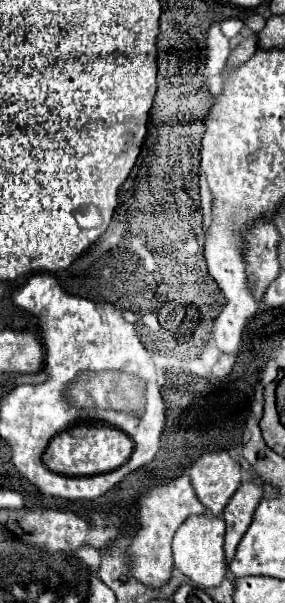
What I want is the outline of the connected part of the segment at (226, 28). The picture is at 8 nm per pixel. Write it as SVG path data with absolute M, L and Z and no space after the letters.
M230 18L230 20L224 20L222 22L222 32L228 36L228 38L234 38L240 30L242 30L242 20L238 20L238 18Z

